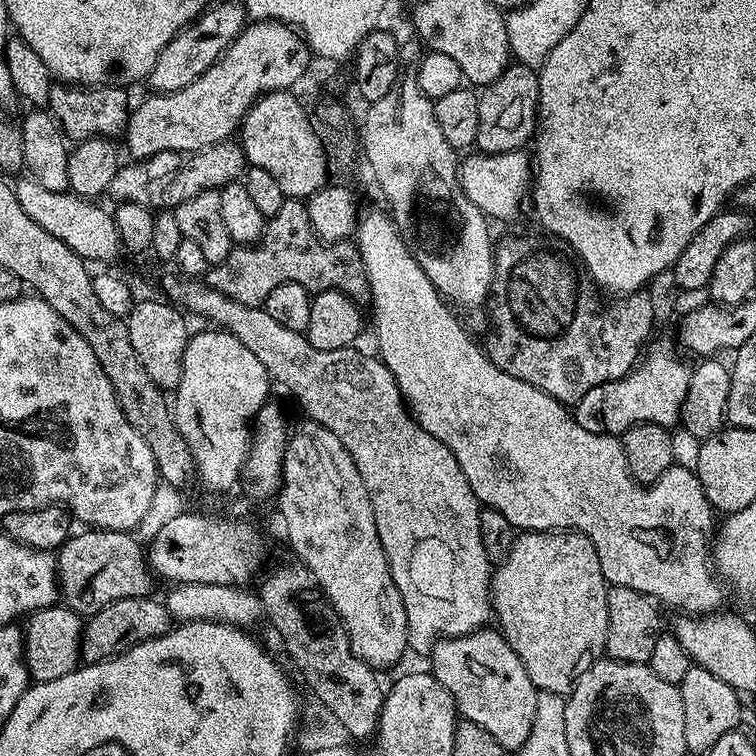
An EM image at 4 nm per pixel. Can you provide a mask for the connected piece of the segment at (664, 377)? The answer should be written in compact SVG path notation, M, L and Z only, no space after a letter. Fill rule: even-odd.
M650 352L621 380L594 386L594 390L576 401L574 415L583 428L591 432L622 434L638 422L657 424L669 430L680 424L680 407L684 405L686 390L690 386L692 368L679 364L672 352Z

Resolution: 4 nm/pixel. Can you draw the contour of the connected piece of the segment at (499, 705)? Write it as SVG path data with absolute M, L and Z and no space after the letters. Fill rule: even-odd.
M481 627L478 632L471 632L465 636L445 636L433 643L430 659L430 671L432 677L446 690L450 690L452 697L459 705L458 712L463 719L474 722L486 730L501 744L503 748L515 750L530 738L530 726L534 726L534 710L536 709L536 698L538 689L530 682L530 674L526 674L526 666L522 666L522 658L510 650L510 646L505 642L499 631L491 627Z

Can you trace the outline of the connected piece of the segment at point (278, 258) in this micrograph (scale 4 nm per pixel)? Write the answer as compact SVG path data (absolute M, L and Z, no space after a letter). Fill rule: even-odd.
M300 198L285 199L282 210L265 223L264 234L257 243L233 247L222 263L209 267L202 280L211 291L220 292L228 300L255 308L263 305L270 290L286 282L296 282L309 294L341 292L357 302L367 301L370 296L359 247L348 240L321 240L310 222L307 203Z

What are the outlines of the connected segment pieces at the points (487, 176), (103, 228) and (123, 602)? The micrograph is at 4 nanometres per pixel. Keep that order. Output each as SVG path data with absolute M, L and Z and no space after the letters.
M479 150L473 151L471 154L473 156L468 156L459 161L458 167L460 170L460 189L464 191L464 196L466 198L470 198L470 202L474 202L474 206L478 206L478 210L484 213L485 217L491 218L493 221L496 220L512 220L515 218L516 215L520 212L520 207L523 204L526 204L526 201L529 199L530 196L530 189L534 183L534 160L531 155L527 156L527 151L524 150L517 150L515 152L481 152Z
M23 179L15 181L16 197L22 210L26 210L26 214L30 214L30 218L34 218L34 222L42 226L42 230L66 242L66 246L70 246L70 250L74 250L86 262L112 260L119 254L122 241L111 211L103 212L96 205L98 203L88 198L81 198L71 191L51 192L46 190L46 186L38 186L36 180Z
M151 595L122 598L87 617L80 633L80 658L84 664L100 664L119 656L127 648L158 638L170 627L167 603L152 600Z

